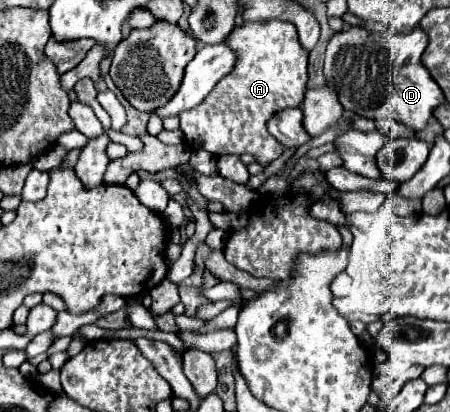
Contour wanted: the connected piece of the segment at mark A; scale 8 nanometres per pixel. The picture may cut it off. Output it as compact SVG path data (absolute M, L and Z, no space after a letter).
M271 19L271 21L245 21L241 27L235 27L227 39L225 45L235 51L235 65L229 75L225 75L215 89L207 95L199 107L193 107L191 111L185 111L181 119L181 131L185 137L187 147L193 151L205 149L215 157L221 157L225 153L233 155L255 155L261 165L269 165L273 159L277 159L283 153L283 147L269 135L267 131L267 119L273 115L273 111L285 109L285 107L299 107L305 95L307 85L307 51L303 51L299 39L297 39L297 27L293 23Z

